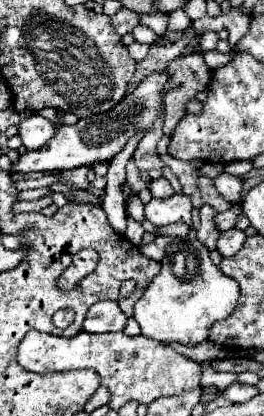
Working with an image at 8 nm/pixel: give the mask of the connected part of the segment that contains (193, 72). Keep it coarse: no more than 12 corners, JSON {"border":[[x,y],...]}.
{"border":[[201,53],[167,65],[163,131],[171,135],[185,105],[207,91],[211,69]]}

